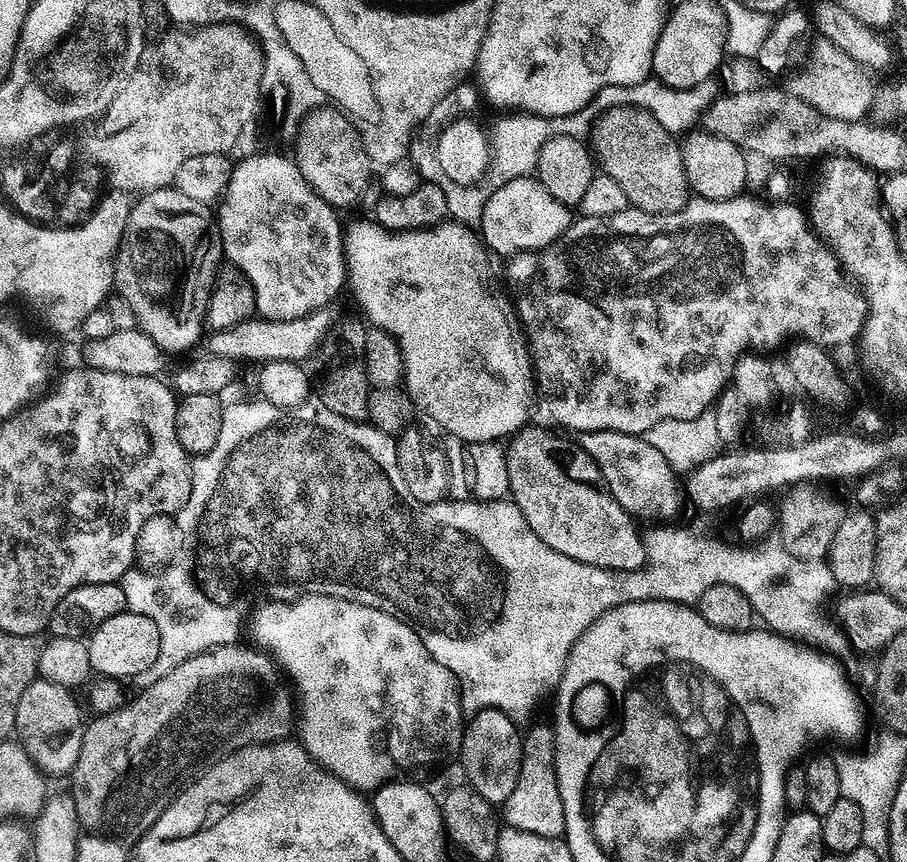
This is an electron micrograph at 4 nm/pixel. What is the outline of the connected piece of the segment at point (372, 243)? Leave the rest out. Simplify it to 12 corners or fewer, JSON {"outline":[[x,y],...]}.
{"outline":[[347,225],[347,283],[464,444],[531,421],[530,345],[469,225]]}

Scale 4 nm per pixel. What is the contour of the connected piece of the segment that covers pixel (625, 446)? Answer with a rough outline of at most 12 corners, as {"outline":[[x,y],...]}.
{"outline":[[581,432],[610,494],[634,518],[680,508],[677,473],[643,436]]}

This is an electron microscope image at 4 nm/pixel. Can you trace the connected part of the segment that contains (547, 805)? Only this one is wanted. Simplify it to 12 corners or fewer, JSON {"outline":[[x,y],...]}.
{"outline":[[557,733],[523,737],[518,786],[502,805],[507,827],[560,838]]}

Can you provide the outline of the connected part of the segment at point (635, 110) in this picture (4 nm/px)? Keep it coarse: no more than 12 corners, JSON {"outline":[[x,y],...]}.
{"outline":[[607,109],[594,152],[629,205],[682,210],[681,141],[651,110]]}

